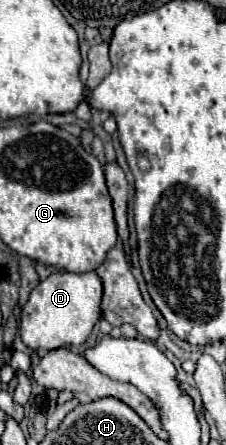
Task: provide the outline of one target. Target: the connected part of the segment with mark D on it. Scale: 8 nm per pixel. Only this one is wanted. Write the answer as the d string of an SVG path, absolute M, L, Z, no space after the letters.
M54 272L30 292L20 316L22 342L38 352L54 350L56 346L80 346L90 336L94 324L100 320L102 280L96 272Z

